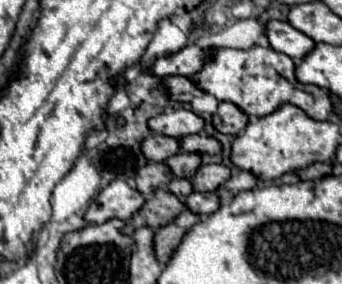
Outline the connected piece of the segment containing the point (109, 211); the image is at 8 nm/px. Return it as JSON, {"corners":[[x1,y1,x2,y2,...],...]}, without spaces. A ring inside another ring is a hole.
{"corners":[[110,181,98,197,90,203,84,219,86,223,104,223,110,219,128,221,142,207,144,199,136,189,128,187,124,181]]}

